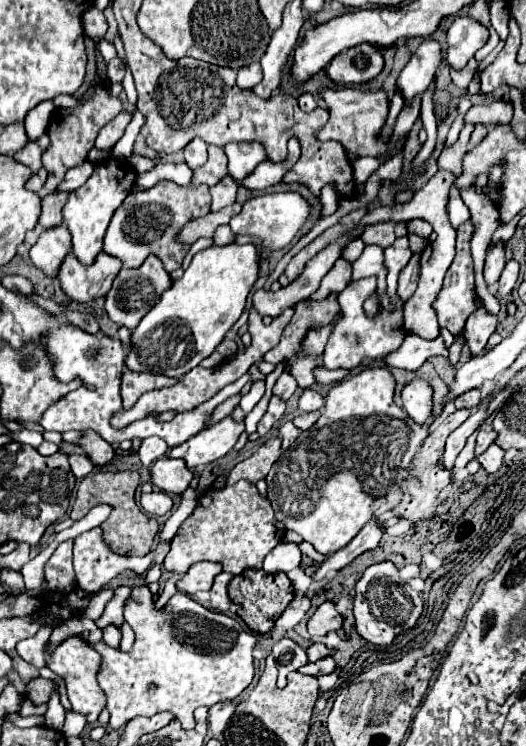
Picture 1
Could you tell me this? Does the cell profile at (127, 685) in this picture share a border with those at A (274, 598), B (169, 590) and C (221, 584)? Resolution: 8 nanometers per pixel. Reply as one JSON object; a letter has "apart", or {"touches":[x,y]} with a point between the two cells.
{"A":{"touches":[248,627]},"B":{"touches":[165,604]},"C":{"touches":[218,611]}}

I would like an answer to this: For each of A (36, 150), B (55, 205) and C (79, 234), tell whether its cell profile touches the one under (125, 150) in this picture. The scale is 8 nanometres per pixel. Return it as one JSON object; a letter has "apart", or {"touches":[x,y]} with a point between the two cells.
{"A":"apart","B":"apart","C":{"touches":[118,157]}}

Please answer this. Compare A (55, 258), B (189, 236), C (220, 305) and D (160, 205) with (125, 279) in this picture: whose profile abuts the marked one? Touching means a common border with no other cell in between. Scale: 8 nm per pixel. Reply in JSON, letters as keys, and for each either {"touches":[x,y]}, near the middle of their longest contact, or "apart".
{"A":"apart","B":"apart","C":{"touches":[152,307]},"D":{"touches":[143,262]}}

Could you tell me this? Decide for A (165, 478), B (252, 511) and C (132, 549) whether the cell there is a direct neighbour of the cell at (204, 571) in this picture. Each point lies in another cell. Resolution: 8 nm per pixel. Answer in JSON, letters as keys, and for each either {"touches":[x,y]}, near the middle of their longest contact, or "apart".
{"A":"apart","B":{"touches":[202,561]},"C":"apart"}

